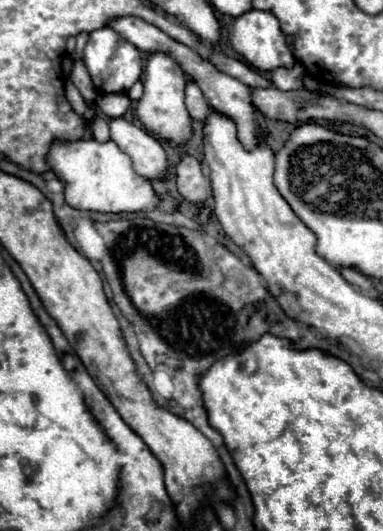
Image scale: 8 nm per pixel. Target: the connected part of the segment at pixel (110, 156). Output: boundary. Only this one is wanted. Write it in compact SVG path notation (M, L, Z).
M80 138L76 142L52 142L48 152L48 166L64 186L66 204L76 210L92 210L106 214L154 210L160 202L152 182L132 170L130 158L116 146L116 142L96 142L94 138Z

